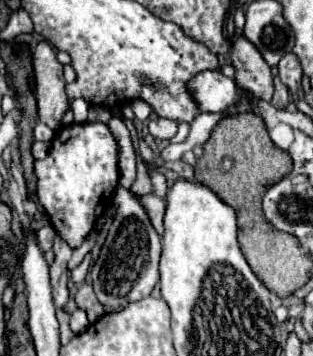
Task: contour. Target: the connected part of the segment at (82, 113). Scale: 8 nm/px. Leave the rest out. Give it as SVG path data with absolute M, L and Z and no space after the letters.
M78 98L78 100L74 100L74 102L70 104L70 108L72 108L72 112L74 112L74 120L76 120L76 122L86 122L86 120L88 120L88 104L86 104L86 100Z

